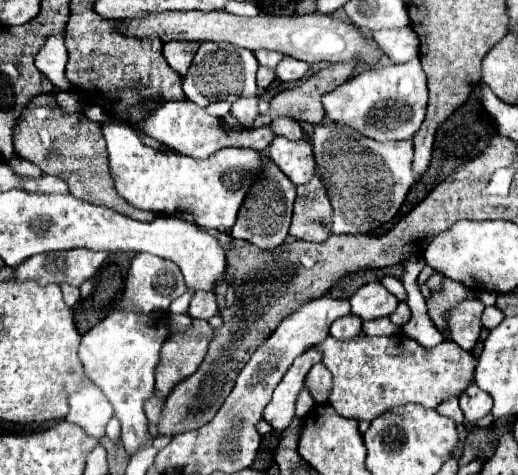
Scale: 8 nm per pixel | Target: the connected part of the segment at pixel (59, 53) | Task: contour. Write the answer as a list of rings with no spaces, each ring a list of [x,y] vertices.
[[[56,29],[52,35],[46,39],[46,43],[40,47],[38,55],[34,57],[34,65],[42,75],[48,77],[48,81],[60,89],[60,91],[72,91],[72,85],[64,77],[64,67],[66,67],[66,45],[64,45],[64,31],[66,29]]]

